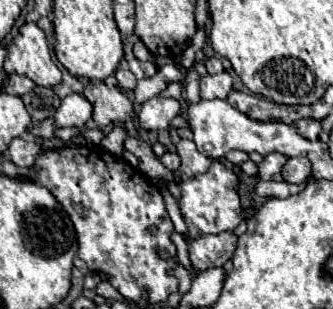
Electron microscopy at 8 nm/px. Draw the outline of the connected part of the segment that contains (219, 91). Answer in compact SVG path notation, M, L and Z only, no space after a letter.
M227 72L221 74L207 74L203 78L199 78L199 86L201 86L201 98L205 100L215 100L215 98L227 98L227 94L233 88L233 80Z

